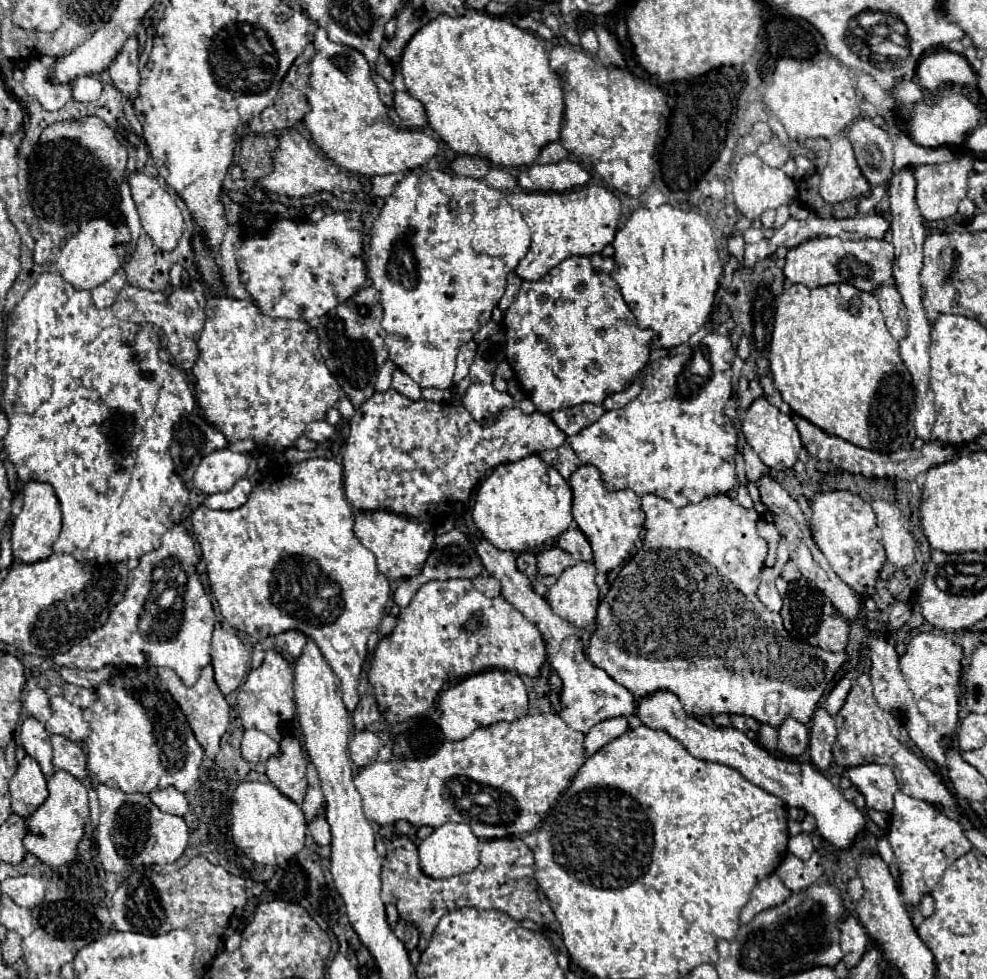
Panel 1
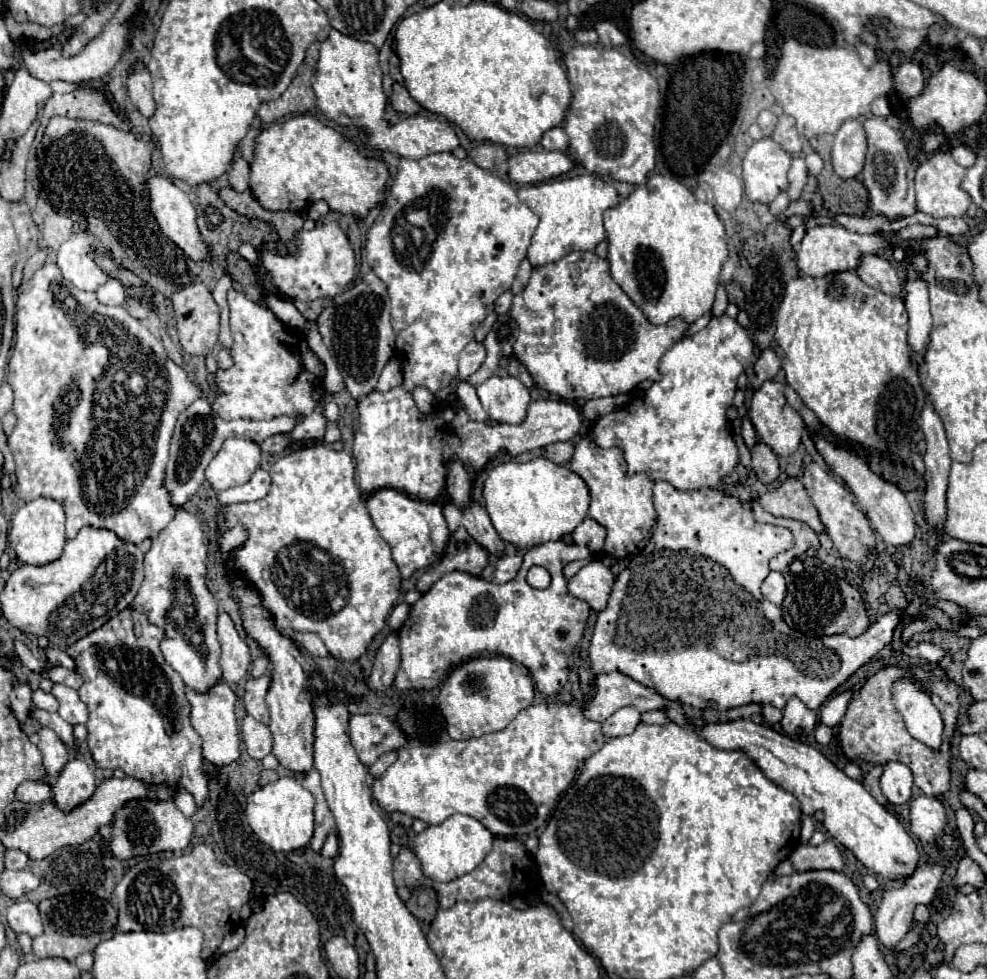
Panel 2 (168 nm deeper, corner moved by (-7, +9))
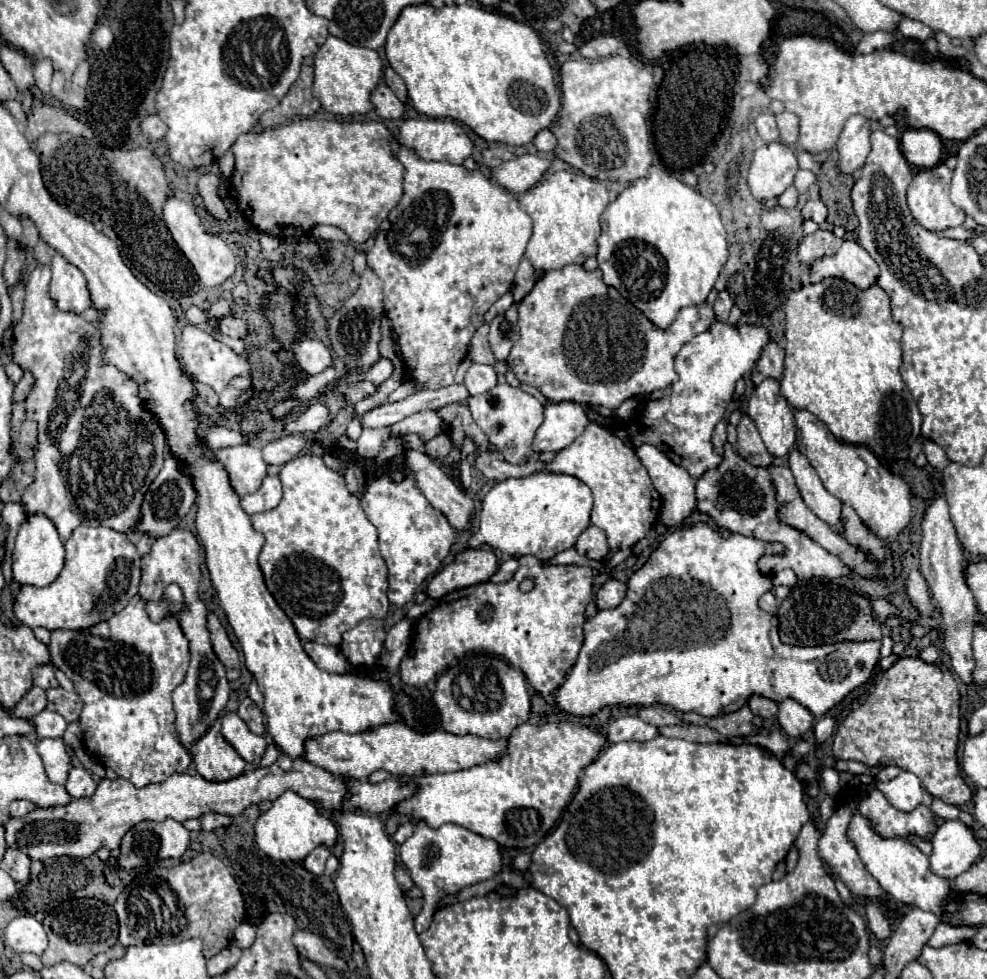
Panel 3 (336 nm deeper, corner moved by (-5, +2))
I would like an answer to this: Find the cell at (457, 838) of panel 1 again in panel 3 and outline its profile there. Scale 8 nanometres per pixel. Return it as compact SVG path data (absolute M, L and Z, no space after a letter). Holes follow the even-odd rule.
M422 820L416 822L414 834L400 846L400 858L414 884L424 892L424 906L422 912L416 916L418 934L428 928L436 912L436 906L444 898L444 894L458 894L466 886L490 880L502 868L498 842L482 838L458 824L444 824L440 828L430 828Z

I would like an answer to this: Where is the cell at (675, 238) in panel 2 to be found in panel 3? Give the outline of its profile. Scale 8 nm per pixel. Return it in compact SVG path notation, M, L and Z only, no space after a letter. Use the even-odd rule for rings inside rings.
M650 166L648 176L628 184L618 198L608 204L600 224L602 234L598 238L596 260L598 270L604 276L604 284L614 286L658 328L668 328L680 308L702 304L728 258L726 230L712 200L658 166ZM632 238L656 246L666 260L666 280L662 290L652 294L642 292L644 278L638 276L638 270L632 266L632 262L628 262L632 260L632 254L620 256L618 246L624 246L626 240Z

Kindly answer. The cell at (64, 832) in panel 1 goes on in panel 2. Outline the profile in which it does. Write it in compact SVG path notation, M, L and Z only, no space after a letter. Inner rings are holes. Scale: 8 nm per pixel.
M70 759L58 779L52 783L52 801L68 813L70 809L76 809L78 805L86 803L94 795L96 783L92 769L80 761L80 759Z

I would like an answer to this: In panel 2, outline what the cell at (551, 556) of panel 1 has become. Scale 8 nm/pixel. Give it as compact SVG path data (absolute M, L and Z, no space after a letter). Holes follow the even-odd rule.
M548 541L538 547L532 547L524 555L524 563L522 563L518 575L504 585L488 583L488 581L484 581L476 575L464 573L464 571L446 573L424 595L420 595L420 599L410 607L410 615L408 615L406 623L402 625L402 629L398 631L402 661L400 661L396 679L394 679L394 687L400 691L434 689L454 667L462 665L464 661L470 661L470 659L482 657L482 655L504 655L504 657L510 657L512 661L528 667L540 693L556 695L568 679L568 655L574 649L574 645L580 643L584 627L586 627L586 619L590 615L588 603L580 601L568 593L568 589L566 589L568 581L562 575L562 567L570 561L590 559L590 557L592 557L592 553L584 545L574 545L574 543L566 543L566 541ZM534 565L548 569L548 573L552 575L552 583L546 589L534 589L528 585L526 573Z

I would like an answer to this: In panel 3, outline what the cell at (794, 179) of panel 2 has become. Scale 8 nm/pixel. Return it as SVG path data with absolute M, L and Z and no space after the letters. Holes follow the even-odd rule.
M800 170L800 172L796 174L796 178L794 178L794 186L798 188L800 194L806 194L808 188L810 188L814 182L816 182L816 174L810 172L810 170Z

